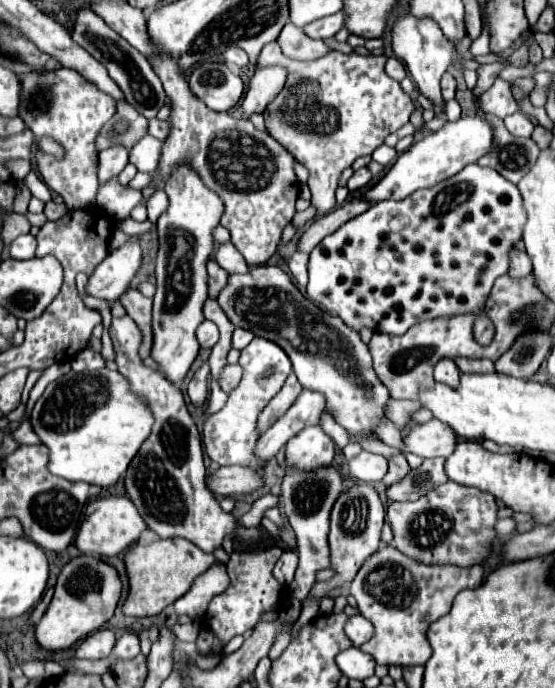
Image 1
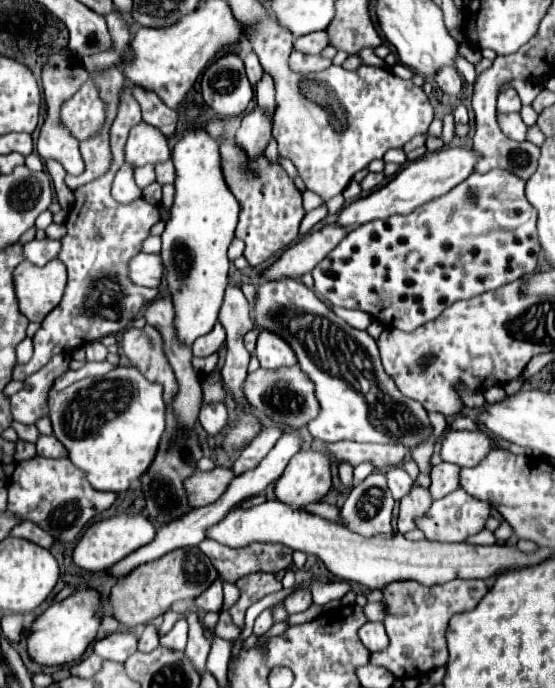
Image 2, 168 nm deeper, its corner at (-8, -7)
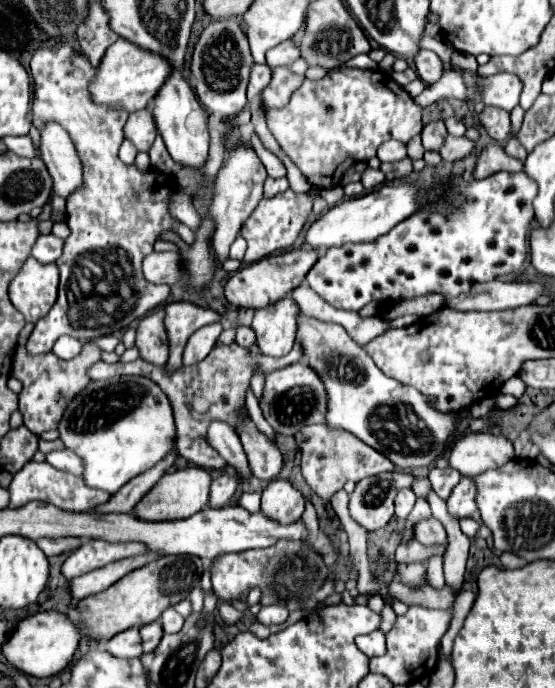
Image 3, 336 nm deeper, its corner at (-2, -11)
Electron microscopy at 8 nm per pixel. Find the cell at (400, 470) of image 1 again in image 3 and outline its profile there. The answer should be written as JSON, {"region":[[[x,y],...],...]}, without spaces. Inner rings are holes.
{"region":[[[424,520],[416,526],[416,540],[424,546],[434,546],[434,544],[448,544],[446,530],[438,520]]]}

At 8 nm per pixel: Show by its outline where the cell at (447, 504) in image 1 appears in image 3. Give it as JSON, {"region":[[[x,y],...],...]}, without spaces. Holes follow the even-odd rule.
{"region":[[[468,476],[454,486],[452,496],[448,498],[448,510],[458,518],[468,518],[476,512],[476,482]]]}

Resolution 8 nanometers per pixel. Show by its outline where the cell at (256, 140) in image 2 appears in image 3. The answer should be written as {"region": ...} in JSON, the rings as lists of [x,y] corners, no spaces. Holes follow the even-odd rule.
{"region":[[[234,146],[226,160],[228,162],[224,162],[224,166],[218,172],[218,178],[214,184],[212,204],[208,208],[208,216],[214,222],[212,252],[216,254],[218,266],[222,266],[224,260],[228,260],[228,250],[230,250],[232,242],[238,238],[244,220],[258,206],[258,202],[262,198],[262,186],[264,186],[264,180],[268,176],[264,164],[260,162],[260,158],[254,154],[254,150],[250,146]]]}

